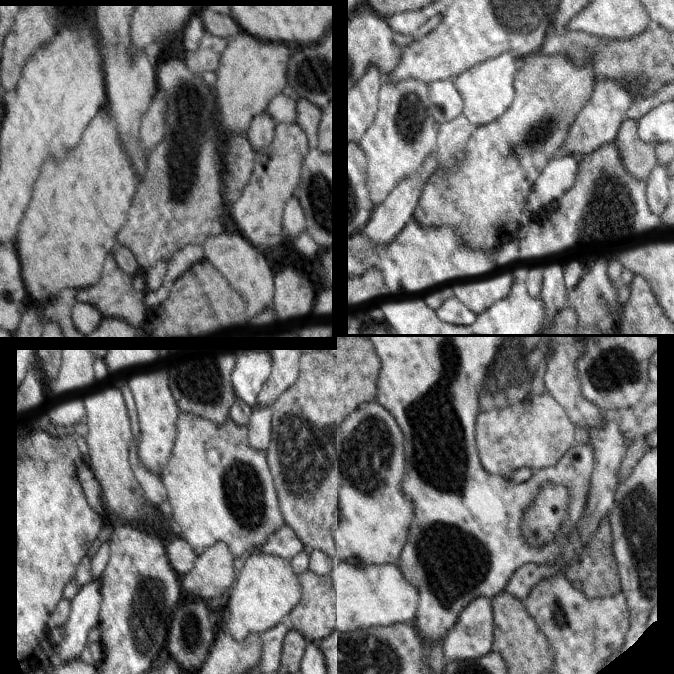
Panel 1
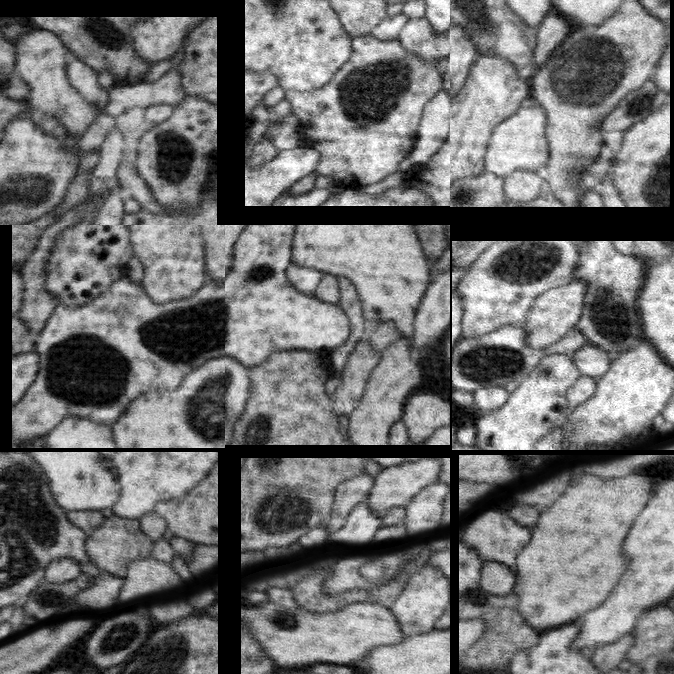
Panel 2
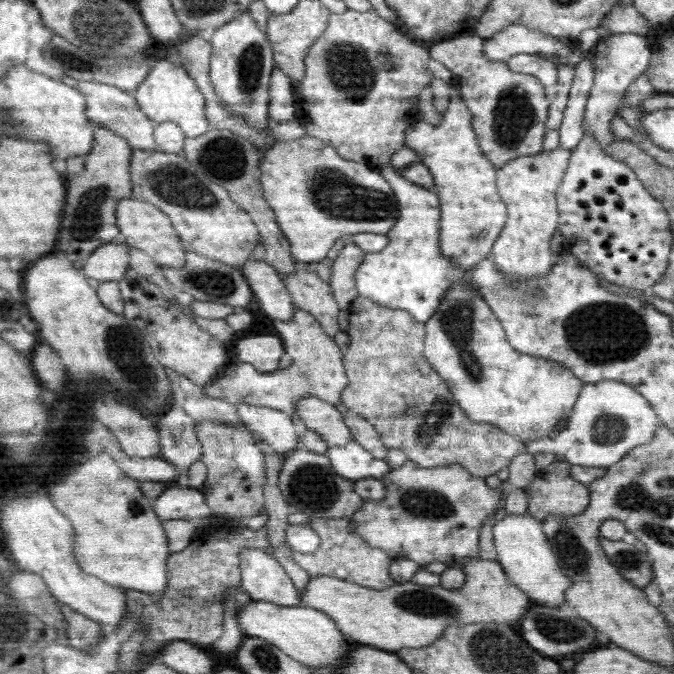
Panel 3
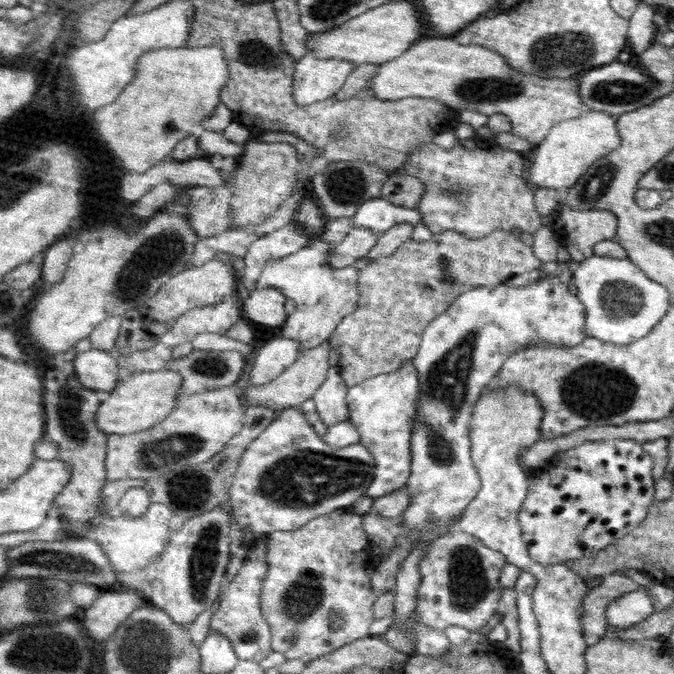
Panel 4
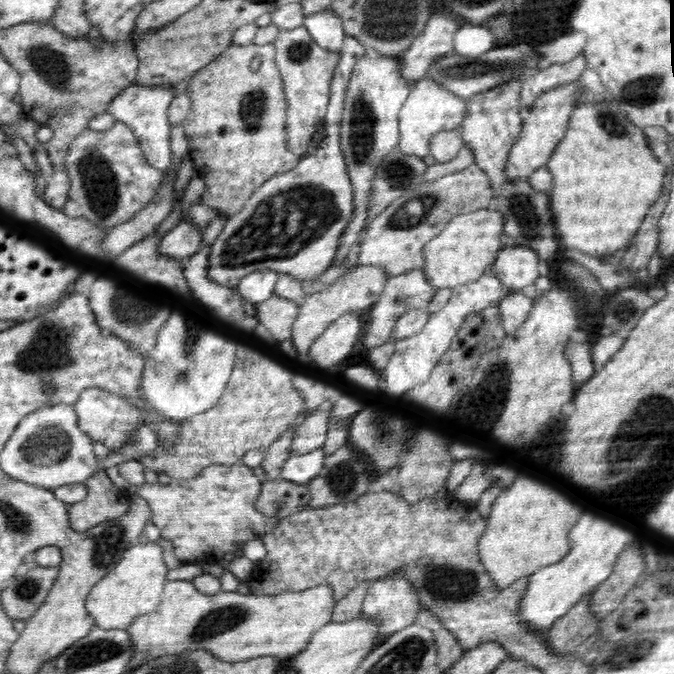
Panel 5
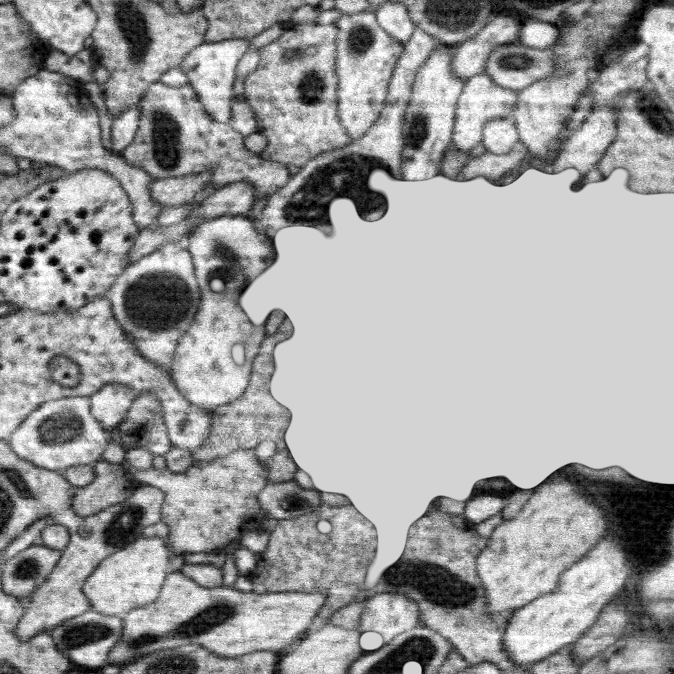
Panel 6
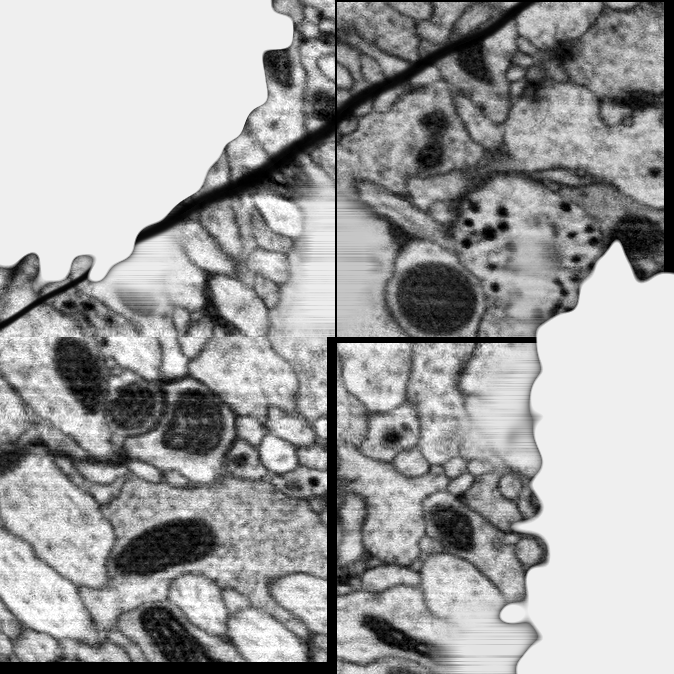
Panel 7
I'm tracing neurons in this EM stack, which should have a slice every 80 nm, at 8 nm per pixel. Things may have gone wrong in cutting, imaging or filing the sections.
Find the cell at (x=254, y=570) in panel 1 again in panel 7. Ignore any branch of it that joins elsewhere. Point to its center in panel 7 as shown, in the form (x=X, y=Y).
(x=455, y=590)

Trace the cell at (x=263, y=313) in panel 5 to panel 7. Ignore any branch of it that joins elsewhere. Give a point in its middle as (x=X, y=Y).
(x=273, y=265)

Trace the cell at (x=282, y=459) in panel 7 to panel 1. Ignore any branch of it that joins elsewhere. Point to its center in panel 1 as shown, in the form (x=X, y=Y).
(x=251, y=370)

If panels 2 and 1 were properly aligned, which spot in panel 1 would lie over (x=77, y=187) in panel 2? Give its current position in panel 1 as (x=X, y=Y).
(x=625, y=474)

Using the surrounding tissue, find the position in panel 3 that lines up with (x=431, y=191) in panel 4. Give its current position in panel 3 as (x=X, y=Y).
(x=402, y=498)

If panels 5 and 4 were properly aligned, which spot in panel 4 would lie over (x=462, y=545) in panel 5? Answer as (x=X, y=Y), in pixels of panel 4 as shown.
(x=249, y=92)

